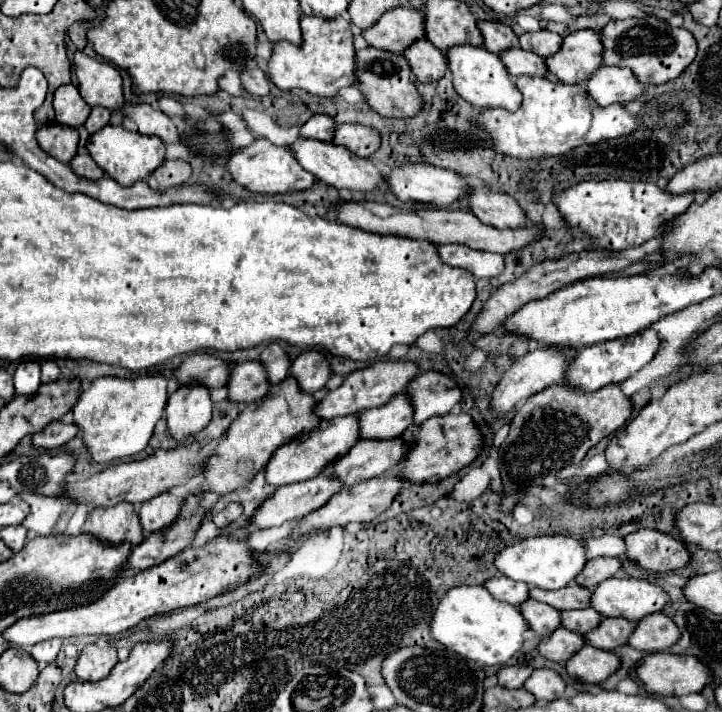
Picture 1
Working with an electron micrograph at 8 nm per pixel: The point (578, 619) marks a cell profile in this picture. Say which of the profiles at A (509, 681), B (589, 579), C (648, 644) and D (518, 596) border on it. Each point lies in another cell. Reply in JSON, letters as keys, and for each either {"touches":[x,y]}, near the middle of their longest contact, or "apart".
{"A":"apart","B":"apart","C":"apart","D":"apart"}

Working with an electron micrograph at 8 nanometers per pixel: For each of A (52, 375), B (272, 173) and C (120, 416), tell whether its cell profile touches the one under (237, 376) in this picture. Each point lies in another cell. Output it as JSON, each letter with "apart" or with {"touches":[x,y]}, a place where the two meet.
{"A":"apart","B":"apart","C":"apart"}

